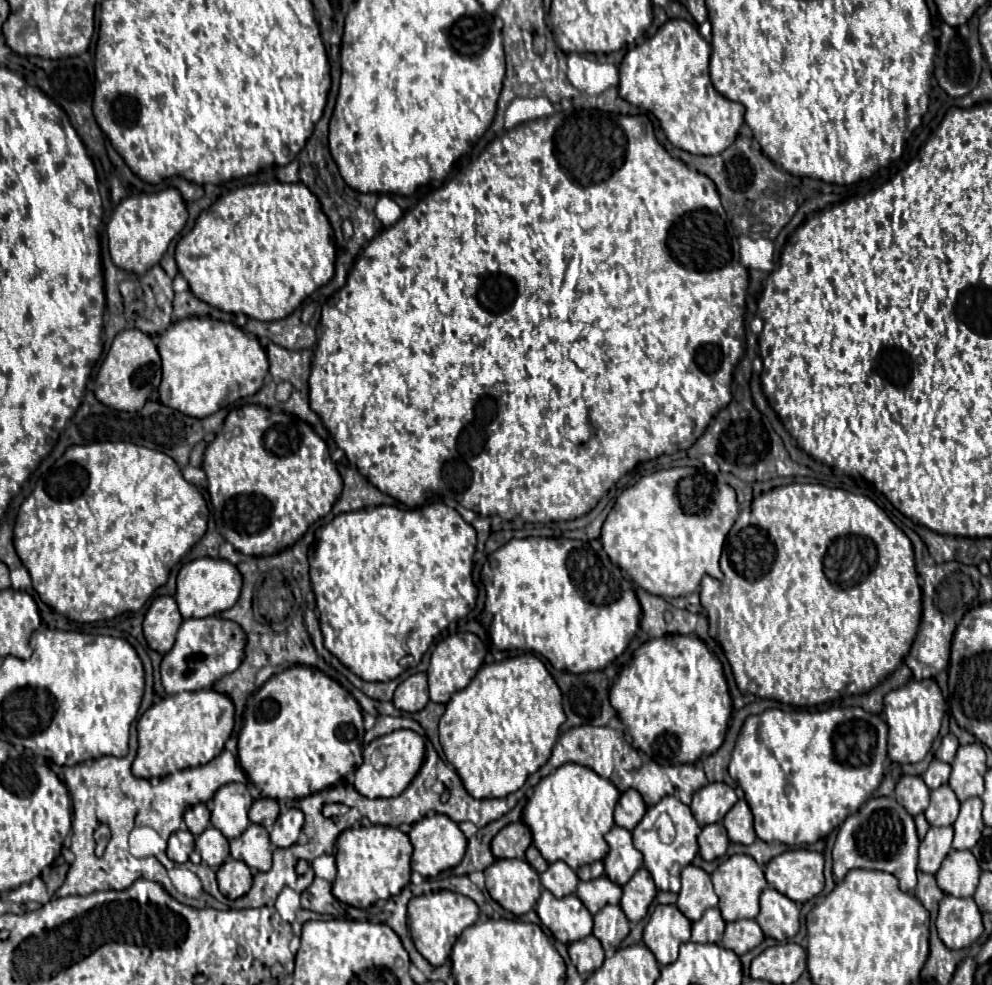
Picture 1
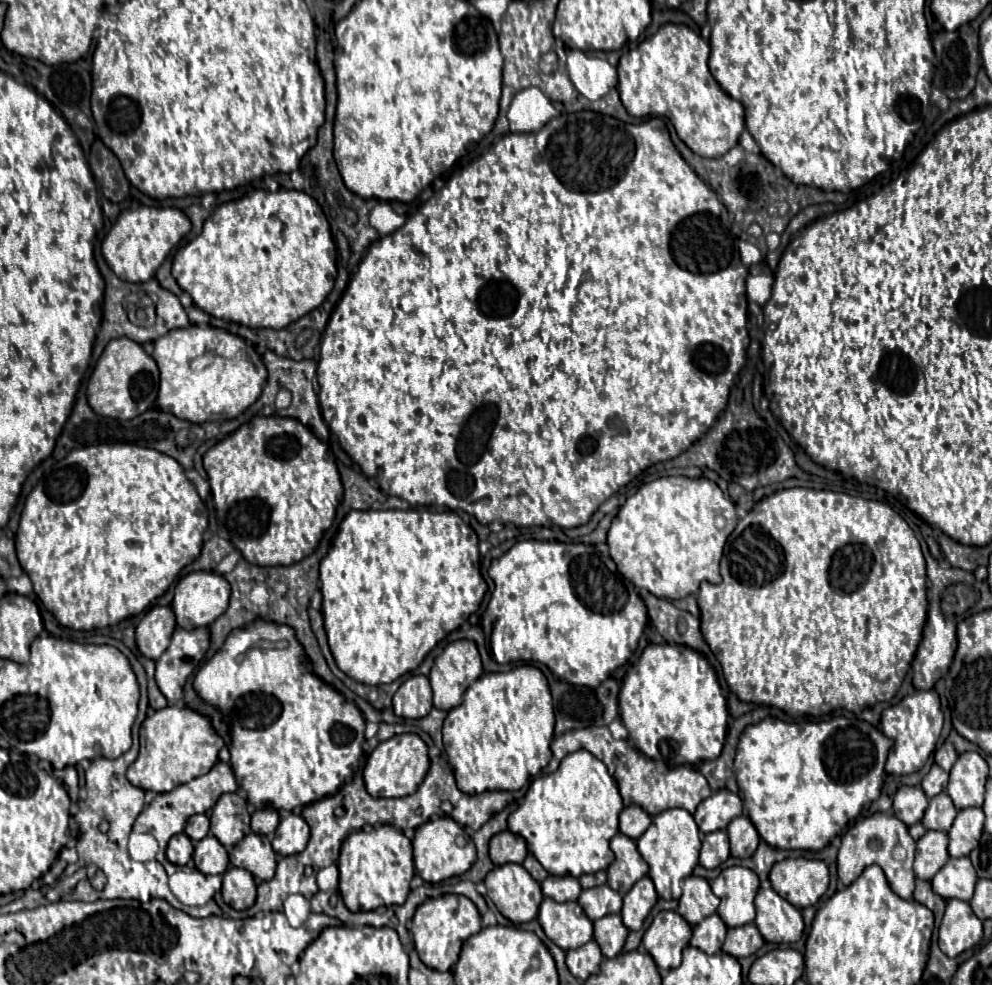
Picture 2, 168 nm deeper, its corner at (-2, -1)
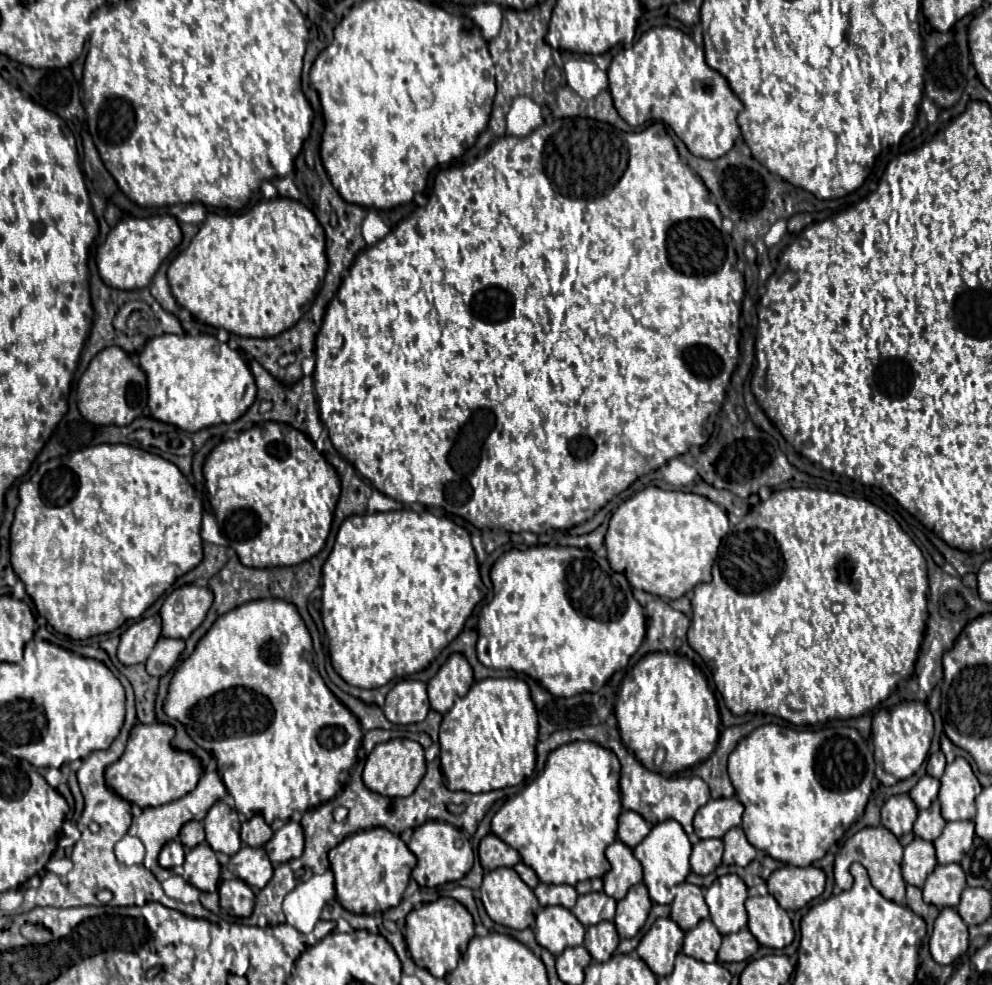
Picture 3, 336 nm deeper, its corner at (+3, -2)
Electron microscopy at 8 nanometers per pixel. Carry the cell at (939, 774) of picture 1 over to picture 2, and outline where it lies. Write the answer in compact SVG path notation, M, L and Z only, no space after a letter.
M933 765L931 771L923 777L923 781L921 781L921 789L925 791L927 797L935 797L935 795L939 795L939 793L945 789L947 779L949 779L949 773L945 773L941 767Z

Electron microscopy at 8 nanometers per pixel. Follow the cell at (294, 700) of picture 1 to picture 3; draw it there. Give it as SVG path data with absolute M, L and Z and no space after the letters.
M252 600L248 604L242 604L240 608L234 608L228 614L220 616L214 622L214 626L208 630L208 634L198 642L198 646L190 654L190 658L180 664L180 668L176 670L176 674L170 682L168 700L166 700L166 714L174 720L184 722L188 726L190 736L196 742L198 742L198 724L212 726L212 730L210 728L204 730L202 740L198 744L208 748L214 754L214 758L218 760L218 772L224 780L224 786L232 794L232 798L236 802L236 810L240 814L244 814L246 818L252 818L252 816L260 814L268 824L272 824L274 818L288 820L292 816L292 812L304 812L312 806L328 802L330 798L334 798L344 788L344 784L350 776L350 768L356 762L356 752L358 752L358 746L360 746L360 740L362 740L362 728L358 724L358 718L352 712L348 712L348 708L328 690L322 676L318 674L316 665L304 658L304 653L309 653L312 650L314 650L312 638L310 638L306 626L304 626L300 614L296 612L296 608L292 604L288 604L284 600Z

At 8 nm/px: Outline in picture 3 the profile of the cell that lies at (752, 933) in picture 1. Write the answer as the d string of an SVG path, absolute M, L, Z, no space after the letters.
M742 928L736 934L726 934L722 938L722 946L718 950L720 962L742 962L748 960L760 948L758 940L752 936L748 928Z

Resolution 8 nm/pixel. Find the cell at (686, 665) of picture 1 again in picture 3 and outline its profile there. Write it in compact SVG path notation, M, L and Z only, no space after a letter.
M646 654L622 680L614 714L622 742L648 770L660 774L674 774L706 760L720 738L720 714L708 680L682 654Z

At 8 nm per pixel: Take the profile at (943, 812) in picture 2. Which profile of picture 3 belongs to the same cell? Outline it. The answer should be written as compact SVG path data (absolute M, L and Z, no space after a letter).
M934 800L930 808L920 810L918 820L914 822L914 834L916 834L918 838L924 838L924 840L934 842L934 840L942 834L944 826L946 826L946 820L942 818L940 802Z

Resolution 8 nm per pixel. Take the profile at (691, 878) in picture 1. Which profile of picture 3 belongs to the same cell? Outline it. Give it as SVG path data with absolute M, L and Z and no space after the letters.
M682 882L682 884L676 884L672 888L672 894L674 894L674 902L672 902L670 918L684 932L690 930L690 928L694 928L700 920L704 920L704 918L710 916L708 906L704 902L702 888L694 886L694 884L688 884L688 882Z

